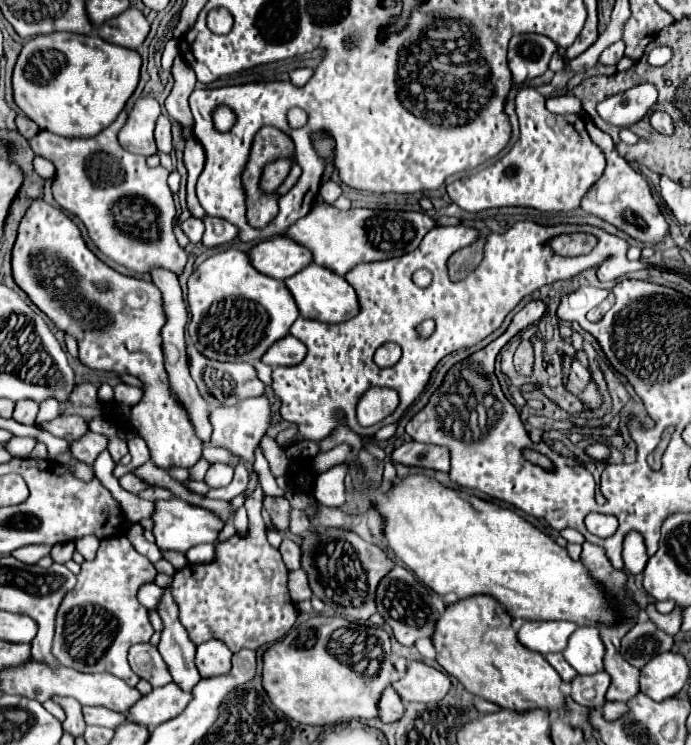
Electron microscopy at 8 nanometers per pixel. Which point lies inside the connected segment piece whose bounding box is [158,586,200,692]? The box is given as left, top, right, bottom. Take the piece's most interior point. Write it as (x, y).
(177, 649)

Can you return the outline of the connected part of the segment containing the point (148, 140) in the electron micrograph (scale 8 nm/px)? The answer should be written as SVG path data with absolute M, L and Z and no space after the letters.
M140 98L134 104L124 128L118 134L122 148L126 148L132 154L154 156L158 148L152 132L158 116L160 116L160 104L154 98Z

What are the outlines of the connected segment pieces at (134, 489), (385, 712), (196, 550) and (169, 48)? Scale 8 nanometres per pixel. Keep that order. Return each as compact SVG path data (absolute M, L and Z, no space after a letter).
M126 474L126 476L122 476L122 478L120 478L120 486L122 486L124 490L132 492L132 494L138 494L140 490L146 488L146 484L144 484L140 478L136 478L134 474Z
M386 688L386 692L382 692L378 700L378 718L384 724L390 724L390 722L396 722L402 716L402 712L404 712L404 706L400 696L392 688Z
M200 544L200 546L194 546L186 552L186 558L188 562L194 562L194 564L206 564L210 560L214 560L214 544Z
M171 39L166 43L161 57L161 67L164 70L170 69L173 65L174 59L179 55L178 44L179 41L176 39Z

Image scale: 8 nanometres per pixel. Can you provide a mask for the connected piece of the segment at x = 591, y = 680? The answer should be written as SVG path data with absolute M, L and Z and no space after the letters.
M598 672L592 676L576 676L570 682L570 696L582 706L602 708L608 686L610 686L610 676L606 672Z

